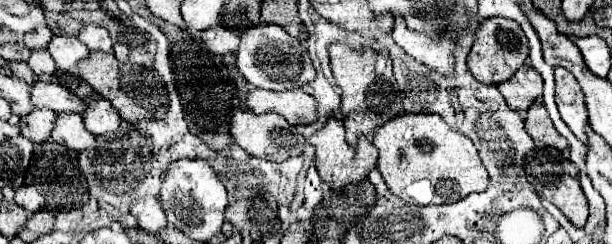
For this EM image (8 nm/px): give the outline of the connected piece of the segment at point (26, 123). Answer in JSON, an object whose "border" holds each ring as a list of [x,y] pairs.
{"border":[[[34,109],[30,115],[20,117],[20,131],[26,139],[34,143],[42,143],[50,137],[54,125],[54,111],[50,109]]]}

